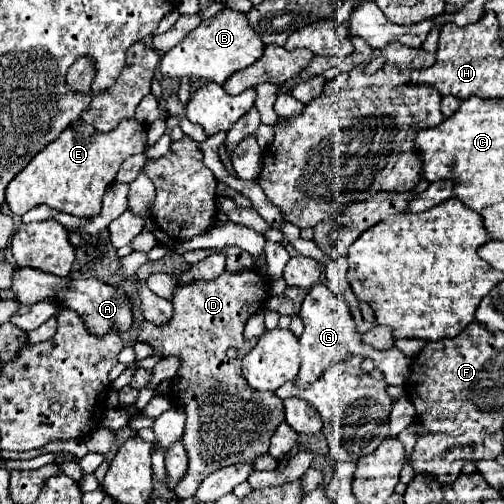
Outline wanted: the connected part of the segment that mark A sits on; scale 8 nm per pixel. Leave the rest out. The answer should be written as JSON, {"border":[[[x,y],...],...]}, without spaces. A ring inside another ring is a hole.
{"border":[[[15,266],[13,270],[13,284],[11,290],[15,292],[17,300],[21,304],[35,304],[39,300],[45,298],[57,298],[61,302],[63,308],[71,308],[77,314],[83,316],[85,326],[95,332],[95,334],[105,334],[109,330],[129,330],[133,318],[131,318],[131,304],[129,298],[125,296],[123,290],[113,288],[109,284],[99,282],[97,278],[87,278],[87,280],[67,280],[67,278],[59,278],[47,272],[39,272],[35,268],[19,268]]]}

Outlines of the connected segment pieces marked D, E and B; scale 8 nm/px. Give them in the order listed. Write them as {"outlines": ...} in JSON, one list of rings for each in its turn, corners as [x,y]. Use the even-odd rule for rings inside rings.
{"outlines":[[[[187,270],[171,272],[175,282],[173,290],[173,316],[167,324],[155,326],[143,320],[139,324],[139,340],[147,342],[163,358],[175,356],[181,360],[177,374],[171,380],[171,404],[177,404],[185,414],[183,446],[187,450],[187,474],[175,486],[177,498],[191,498],[197,486],[223,466],[239,462],[255,462],[269,452],[269,440],[277,426],[285,422],[281,398],[273,392],[261,392],[247,386],[241,374],[241,358],[255,346],[257,338],[247,340],[243,328],[247,320],[261,312],[269,300],[269,280],[259,270],[225,270],[213,280],[181,282]],[[235,348],[237,356],[229,358],[227,350]]],[[[135,118],[123,120],[111,132],[99,132],[91,124],[67,128],[55,142],[47,144],[7,186],[7,204],[13,214],[23,216],[33,206],[45,204],[73,216],[95,216],[101,210],[101,198],[115,182],[117,170],[131,154],[145,152],[147,128]]],[[[225,8],[213,18],[203,20],[199,28],[191,30],[191,34],[187,34],[175,48],[165,52],[159,62],[159,72],[171,80],[191,78],[193,82],[203,80],[223,84],[235,72],[251,66],[263,54],[263,48],[261,38],[249,28],[245,14]]]]}

